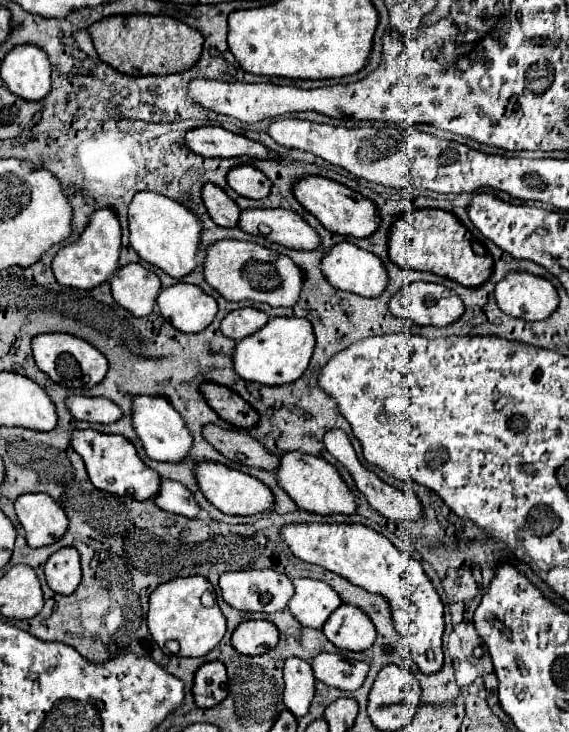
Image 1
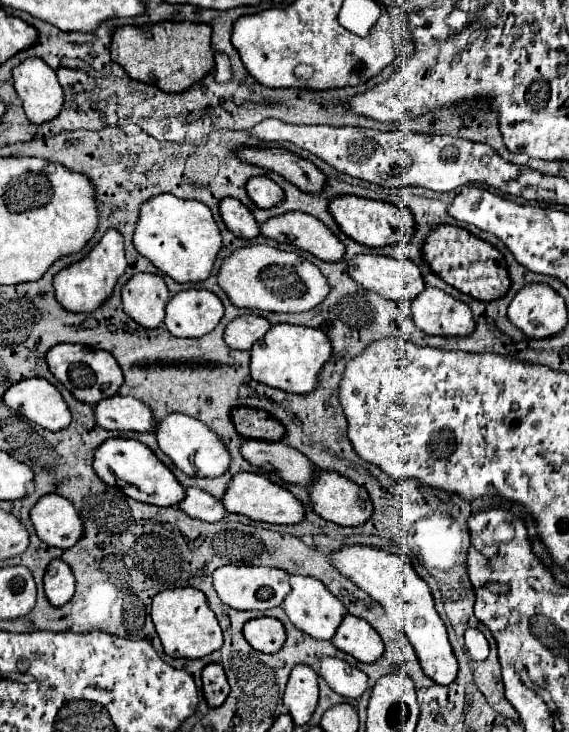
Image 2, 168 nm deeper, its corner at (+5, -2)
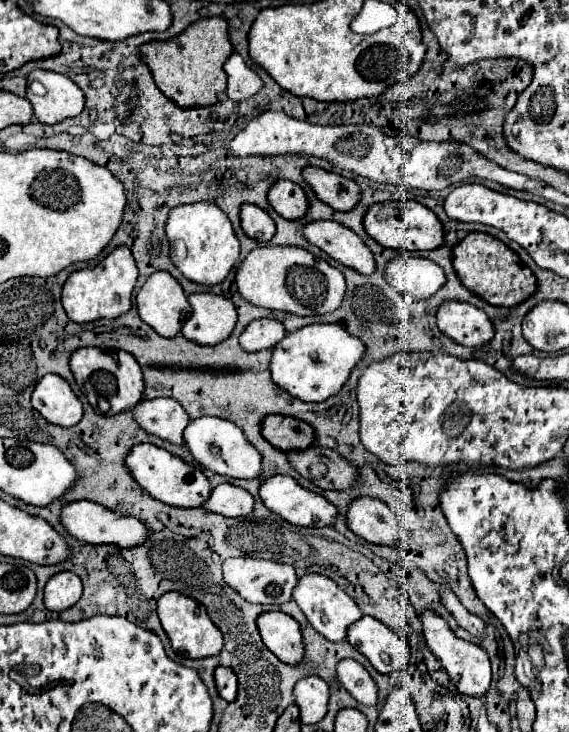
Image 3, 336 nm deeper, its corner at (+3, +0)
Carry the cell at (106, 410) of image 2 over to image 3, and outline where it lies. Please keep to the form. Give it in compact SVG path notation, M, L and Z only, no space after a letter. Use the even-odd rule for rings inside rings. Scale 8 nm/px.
M144 399L132 411L138 425L148 433L174 445L184 445L184 429L188 427L192 417L184 413L184 407L176 399Z

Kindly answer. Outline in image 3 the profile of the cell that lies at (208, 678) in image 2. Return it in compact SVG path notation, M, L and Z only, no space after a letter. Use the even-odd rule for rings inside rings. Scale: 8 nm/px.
M218 667L216 673L216 687L222 699L226 699L228 703L232 703L236 699L236 691L238 691L238 679L234 675L234 671L230 667Z

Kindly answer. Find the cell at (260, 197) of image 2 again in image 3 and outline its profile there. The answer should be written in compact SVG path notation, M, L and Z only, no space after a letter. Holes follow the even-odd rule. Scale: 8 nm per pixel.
M278 181L276 185L272 185L272 189L268 191L268 201L276 213L290 221L302 219L310 207L304 189L292 181Z

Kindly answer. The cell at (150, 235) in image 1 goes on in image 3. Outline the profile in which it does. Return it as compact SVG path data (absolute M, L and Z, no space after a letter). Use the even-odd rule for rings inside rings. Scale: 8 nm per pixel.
M192 203L172 209L168 215L168 239L172 247L172 261L184 273L186 279L200 285L218 285L222 283L240 255L240 241L234 235L230 219L216 209L216 205Z

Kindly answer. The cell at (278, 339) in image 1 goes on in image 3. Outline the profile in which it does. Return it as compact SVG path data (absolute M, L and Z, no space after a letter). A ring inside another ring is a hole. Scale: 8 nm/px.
M308 325L294 333L288 333L272 353L272 377L276 385L288 391L292 397L302 401L326 401L328 397L340 393L348 381L352 369L366 355L366 345L350 335L342 325Z

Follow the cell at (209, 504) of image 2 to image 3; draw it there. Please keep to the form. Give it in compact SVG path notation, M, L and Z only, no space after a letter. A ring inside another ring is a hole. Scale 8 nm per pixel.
M222 483L214 487L212 497L202 507L212 513L220 513L224 517L246 517L254 511L254 503L256 501L248 491L232 483Z

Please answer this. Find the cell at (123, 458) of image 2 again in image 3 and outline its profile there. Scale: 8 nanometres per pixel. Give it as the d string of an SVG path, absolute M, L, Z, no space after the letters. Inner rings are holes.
M152 443L136 445L126 457L126 465L142 489L146 489L154 499L174 505L174 507L200 507L200 505L204 505L204 501L208 501L208 497L214 489L202 469L186 463L184 459L180 459Z

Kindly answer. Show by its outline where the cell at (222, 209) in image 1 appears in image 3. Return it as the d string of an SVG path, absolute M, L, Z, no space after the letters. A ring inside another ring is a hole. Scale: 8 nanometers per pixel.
M246 205L240 213L242 213L240 215L242 229L250 239L254 239L258 243L268 243L274 237L276 223L264 209L260 209L256 205Z

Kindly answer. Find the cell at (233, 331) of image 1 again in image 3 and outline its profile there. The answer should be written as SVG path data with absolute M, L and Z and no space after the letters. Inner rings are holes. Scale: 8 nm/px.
M256 319L240 335L240 345L244 351L272 349L286 337L286 329L276 319Z

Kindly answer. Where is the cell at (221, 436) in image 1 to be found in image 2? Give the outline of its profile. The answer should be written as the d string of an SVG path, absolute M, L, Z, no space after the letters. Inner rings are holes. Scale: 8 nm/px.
M244 439L240 443L240 453L250 465L274 471L286 483L298 483L298 485L310 483L314 465L300 451L294 451L282 441Z

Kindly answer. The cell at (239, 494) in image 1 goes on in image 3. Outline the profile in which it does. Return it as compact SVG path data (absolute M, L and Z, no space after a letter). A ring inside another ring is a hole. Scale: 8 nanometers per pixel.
M274 475L260 487L260 497L266 507L292 525L334 527L338 509L320 493L304 489L290 475ZM316 517L320 519L316 523Z

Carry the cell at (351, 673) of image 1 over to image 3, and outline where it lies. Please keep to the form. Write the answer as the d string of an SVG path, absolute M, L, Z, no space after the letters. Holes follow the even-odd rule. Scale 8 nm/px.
M344 659L338 665L338 679L348 693L362 705L378 705L378 685L370 673L354 659Z

